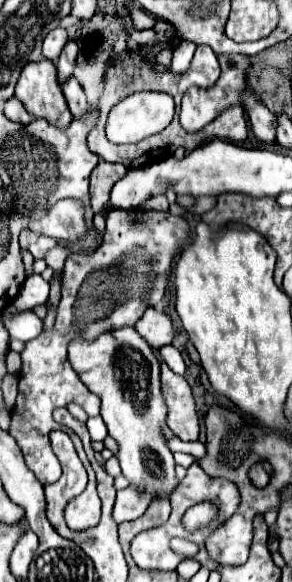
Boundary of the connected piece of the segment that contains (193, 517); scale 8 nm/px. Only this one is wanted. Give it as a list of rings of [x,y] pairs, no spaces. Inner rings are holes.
[[[197,504],[195,508],[189,508],[183,516],[183,524],[187,530],[197,530],[199,526],[207,524],[215,518],[215,506],[213,504]]]

